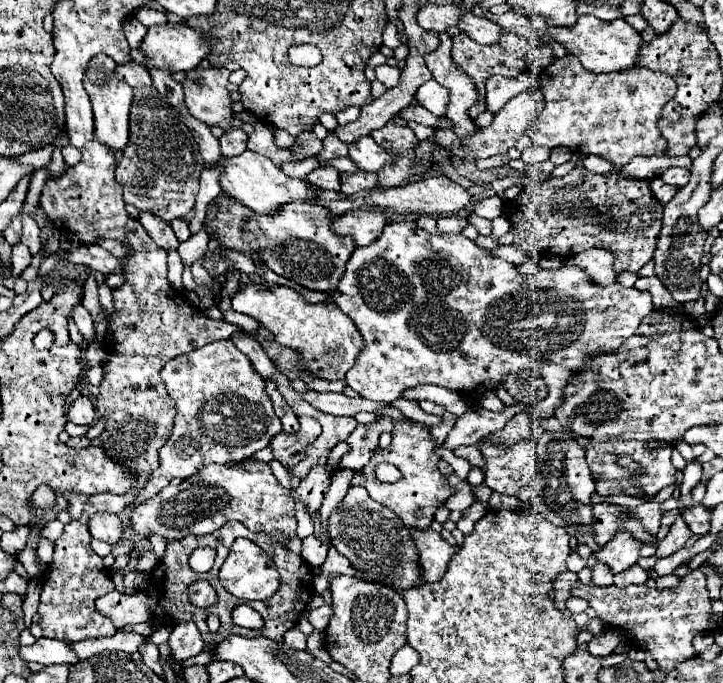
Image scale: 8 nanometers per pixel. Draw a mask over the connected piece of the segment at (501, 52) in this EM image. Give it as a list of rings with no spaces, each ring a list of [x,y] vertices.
[[[503,30],[501,38],[497,44],[493,46],[483,46],[483,44],[477,44],[475,40],[471,40],[469,36],[465,34],[457,34],[453,38],[453,60],[459,62],[461,68],[469,68],[469,74],[475,76],[475,86],[479,90],[479,100],[475,104],[475,116],[479,116],[483,110],[485,110],[485,102],[483,102],[483,86],[487,82],[489,76],[505,76],[505,78],[513,78],[521,72],[527,70],[527,58],[529,58],[529,52],[533,50],[533,44],[523,38],[523,36],[517,36],[509,30]]]

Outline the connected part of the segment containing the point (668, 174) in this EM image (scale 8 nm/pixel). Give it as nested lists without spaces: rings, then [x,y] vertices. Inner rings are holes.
[[[667,168],[663,174],[661,174],[663,182],[667,184],[673,184],[673,186],[685,186],[685,182],[689,182],[689,170],[687,168]]]

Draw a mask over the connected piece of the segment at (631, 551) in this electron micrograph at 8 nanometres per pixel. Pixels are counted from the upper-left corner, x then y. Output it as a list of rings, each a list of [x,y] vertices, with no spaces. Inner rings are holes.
[[[619,532],[599,552],[595,552],[595,558],[597,558],[597,562],[607,564],[613,574],[619,574],[619,572],[631,568],[633,564],[637,564],[641,546],[643,544],[637,542],[631,534]]]

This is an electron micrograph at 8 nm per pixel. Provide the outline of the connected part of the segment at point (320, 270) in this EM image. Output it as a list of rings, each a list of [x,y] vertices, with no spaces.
[[[221,192],[213,204],[217,206],[215,218],[205,218],[203,220],[203,230],[209,232],[211,238],[217,238],[225,248],[237,250],[237,252],[257,252],[261,254],[261,260],[265,262],[267,268],[271,268],[275,274],[285,276],[309,290],[319,290],[319,292],[333,292],[339,284],[339,280],[345,274],[345,264],[351,258],[355,250],[355,242],[349,236],[337,236],[331,230],[331,220],[333,216],[321,208],[321,206],[311,206],[309,202],[289,202],[289,206],[281,206],[281,214],[257,214],[237,202],[235,198],[227,196]]]

